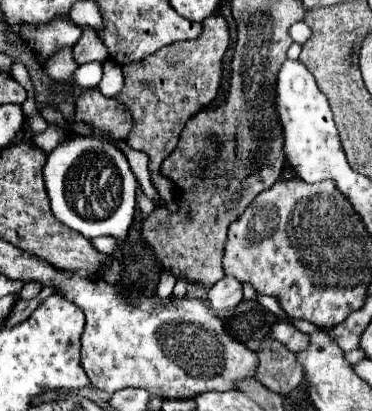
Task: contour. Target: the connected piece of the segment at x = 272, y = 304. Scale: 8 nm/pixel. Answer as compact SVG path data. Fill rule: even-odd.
M257 293L257 301L263 307L266 308L269 312L273 313L279 318L288 319L289 316L280 308L278 300L274 297L261 295Z

